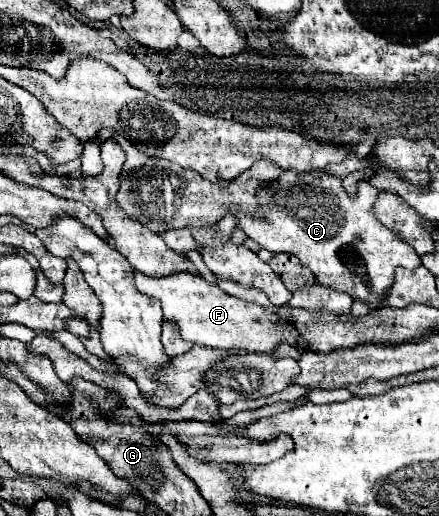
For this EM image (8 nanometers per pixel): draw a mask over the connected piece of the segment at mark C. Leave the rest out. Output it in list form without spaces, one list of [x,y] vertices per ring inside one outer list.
[[[291,170],[277,182],[261,188],[257,196],[271,222],[247,218],[247,214],[233,206],[231,212],[241,220],[241,230],[273,254],[285,252],[297,256],[323,286],[345,292],[353,300],[367,302],[371,310],[383,308],[397,266],[409,270],[419,266],[415,250],[411,250],[407,242],[401,242],[401,238],[395,238],[395,234],[367,210],[365,200],[361,200],[361,184],[357,198],[347,198],[337,176],[311,178]]]

